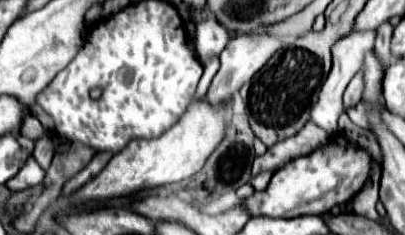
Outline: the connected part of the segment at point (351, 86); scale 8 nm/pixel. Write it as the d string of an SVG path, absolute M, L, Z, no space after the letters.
M356 73L356 77L348 83L346 91L344 91L344 107L350 109L350 107L356 107L362 99L362 79L360 79L360 73Z

